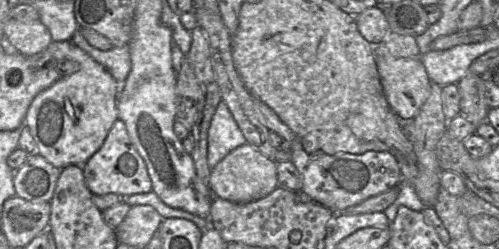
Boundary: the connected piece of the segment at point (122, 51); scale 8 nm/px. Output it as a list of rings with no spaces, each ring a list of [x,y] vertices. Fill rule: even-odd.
[[[80,27],[73,34],[71,41],[105,67],[119,84],[123,84],[131,69],[129,45],[113,47],[107,51],[100,50],[89,44]]]

